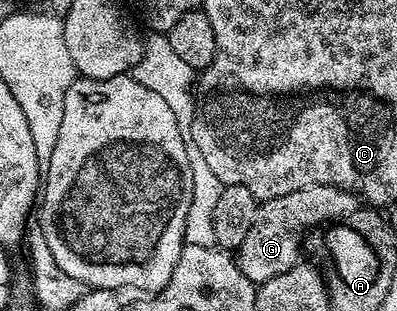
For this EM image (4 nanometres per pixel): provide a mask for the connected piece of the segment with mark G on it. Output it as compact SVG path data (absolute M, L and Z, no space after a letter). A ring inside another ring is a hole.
M303 184L301 190L292 190L290 194L281 194L272 200L262 201L255 215L255 221L245 242L237 250L237 263L241 274L258 286L277 274L285 274L295 264L300 263L299 247L303 244L303 235L318 224L330 226L349 218L361 207L360 197L349 190L324 184Z

